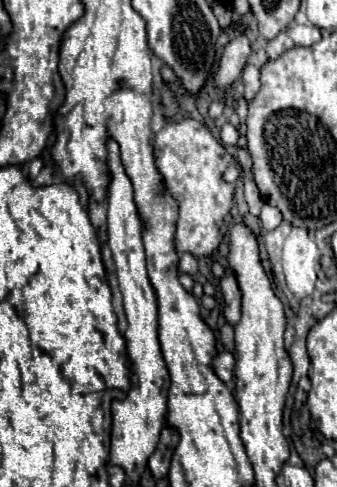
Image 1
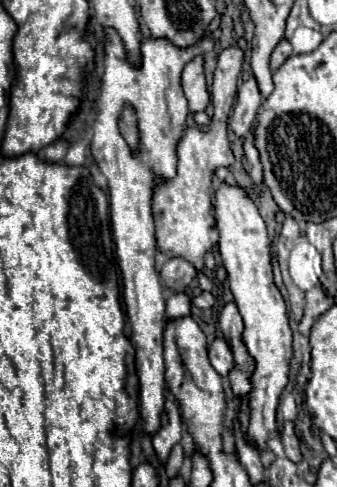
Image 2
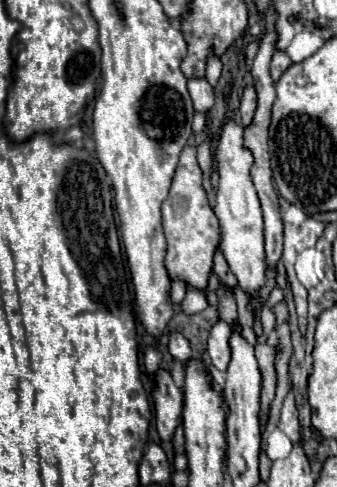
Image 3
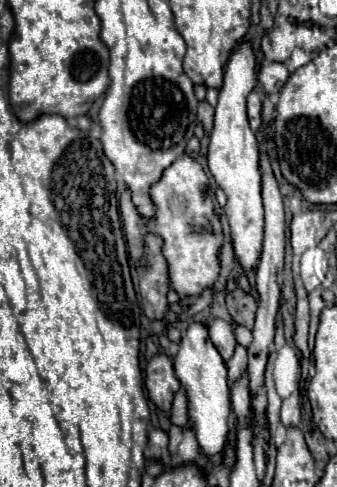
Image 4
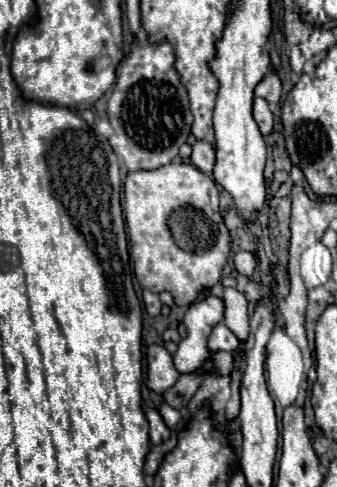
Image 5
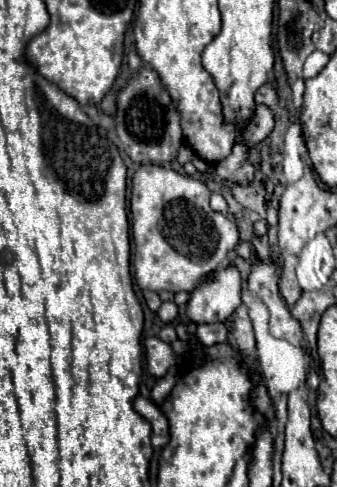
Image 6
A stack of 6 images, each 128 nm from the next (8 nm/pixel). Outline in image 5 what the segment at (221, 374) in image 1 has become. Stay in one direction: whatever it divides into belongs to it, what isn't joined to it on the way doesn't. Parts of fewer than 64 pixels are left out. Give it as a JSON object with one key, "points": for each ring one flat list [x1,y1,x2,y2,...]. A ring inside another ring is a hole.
{"points":[[220,322,220,324,212,330,210,340,208,340,208,346,210,346,214,352,218,352,218,350,234,352,234,350,238,350,240,342,238,342,238,338,232,334,232,330,228,330,228,326]]}

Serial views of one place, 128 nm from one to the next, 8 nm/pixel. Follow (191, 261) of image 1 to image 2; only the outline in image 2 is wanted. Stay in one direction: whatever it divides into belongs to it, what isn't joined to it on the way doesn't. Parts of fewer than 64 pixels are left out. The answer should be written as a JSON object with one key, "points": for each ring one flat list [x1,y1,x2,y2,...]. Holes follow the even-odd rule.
{"points":[[170,258,162,270,160,270,160,278,162,282,172,290,172,292,180,292,184,290,196,276,196,268,184,260,184,258]]}

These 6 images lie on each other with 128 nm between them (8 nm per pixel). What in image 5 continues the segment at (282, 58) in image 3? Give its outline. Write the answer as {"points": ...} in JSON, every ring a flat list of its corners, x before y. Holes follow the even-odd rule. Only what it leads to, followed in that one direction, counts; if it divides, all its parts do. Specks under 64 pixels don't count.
{"points":[[268,72,262,82,256,86,256,96,268,100,268,102,278,102,282,94,282,82,276,72]]}

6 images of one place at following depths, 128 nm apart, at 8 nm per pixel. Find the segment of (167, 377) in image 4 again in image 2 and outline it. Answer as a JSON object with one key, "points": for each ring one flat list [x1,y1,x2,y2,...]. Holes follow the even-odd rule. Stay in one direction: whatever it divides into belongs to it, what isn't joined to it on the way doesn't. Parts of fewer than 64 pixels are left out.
{"points":[[168,396,166,408,164,408,164,414,162,414,162,426,160,426,160,430,152,438,152,446,154,446,156,456,158,456,158,460,162,464,166,464,172,446,178,444,180,438,182,438,180,410,178,410,178,404,174,402,174,398]]}

